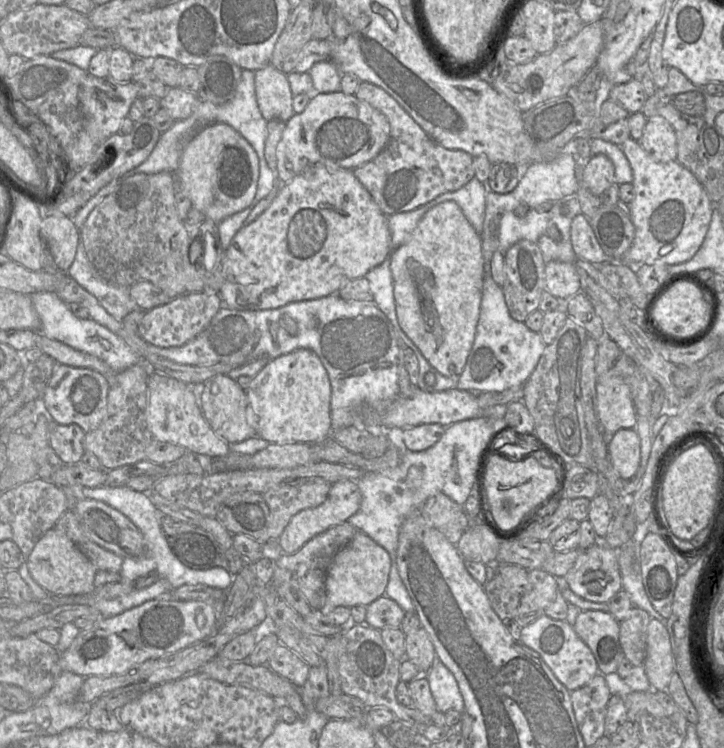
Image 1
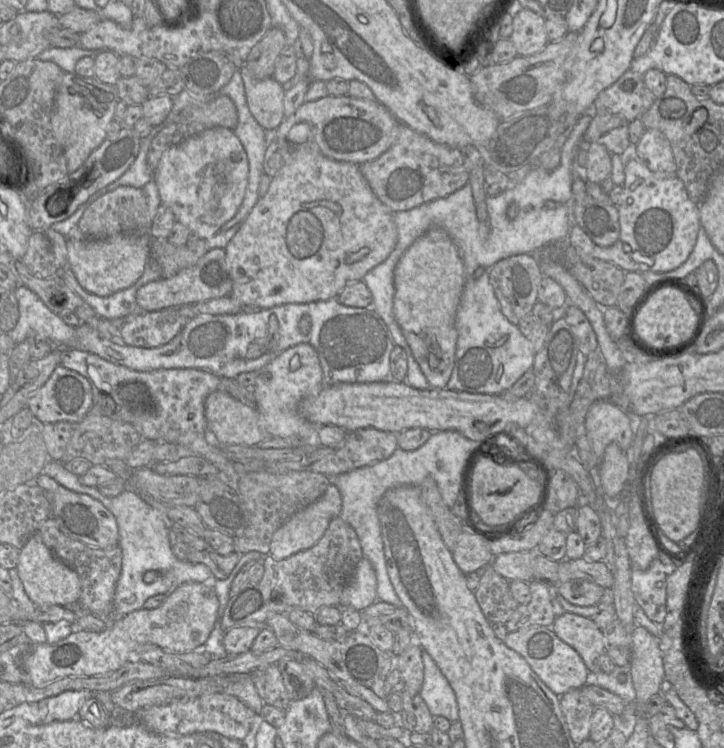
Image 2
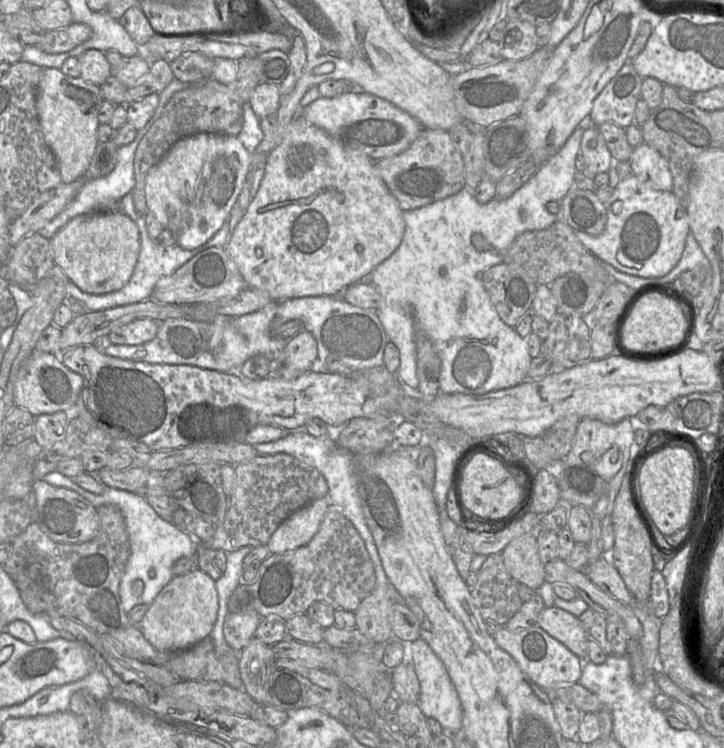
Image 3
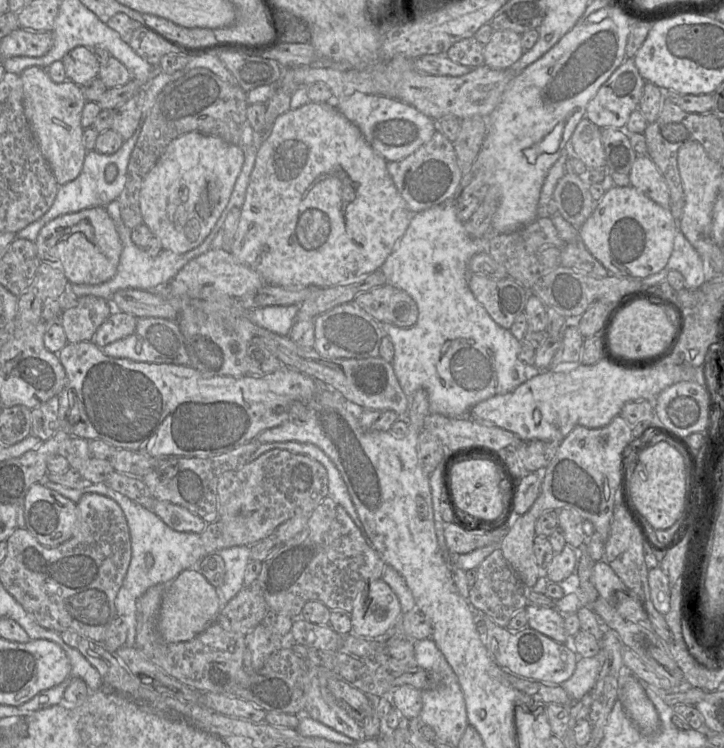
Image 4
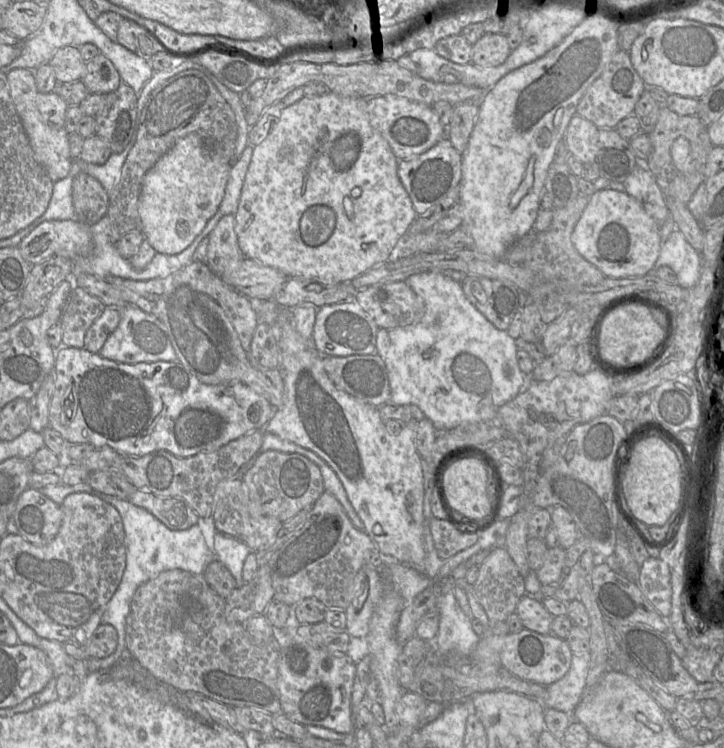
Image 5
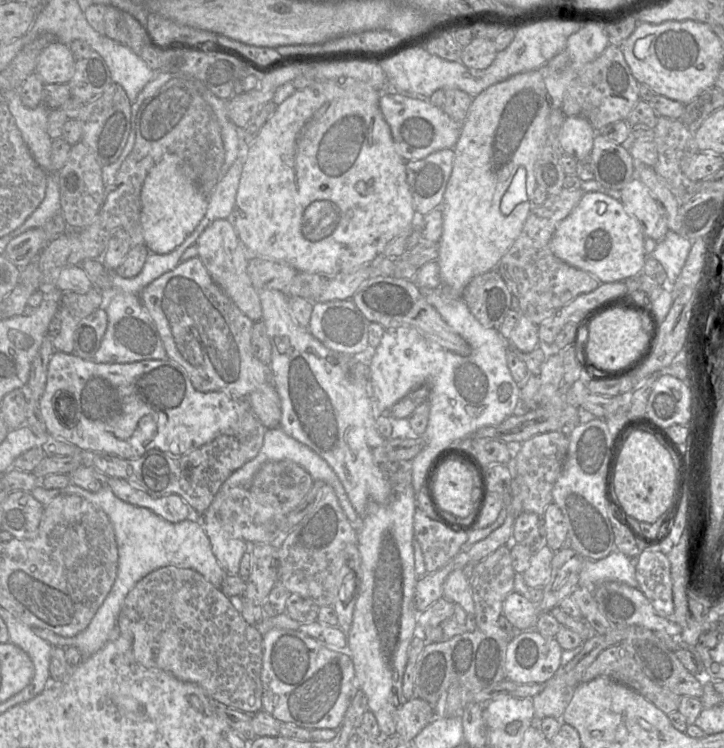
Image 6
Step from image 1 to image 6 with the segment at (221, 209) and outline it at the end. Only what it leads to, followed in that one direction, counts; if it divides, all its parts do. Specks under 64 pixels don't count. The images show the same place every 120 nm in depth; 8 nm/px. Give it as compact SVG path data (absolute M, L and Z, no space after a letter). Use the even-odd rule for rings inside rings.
M176 154L165 155L148 173L141 192L141 227L144 245L154 254L168 254L194 231L206 214L208 198L197 189L188 175L194 176L186 161Z

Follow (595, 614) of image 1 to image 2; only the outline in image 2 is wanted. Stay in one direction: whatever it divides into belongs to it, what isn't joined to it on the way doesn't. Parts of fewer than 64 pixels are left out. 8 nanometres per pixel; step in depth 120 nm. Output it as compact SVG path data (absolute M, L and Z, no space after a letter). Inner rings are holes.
M565 612L555 618L552 630L579 653L589 671L601 671L598 658L605 652L604 637L592 619Z

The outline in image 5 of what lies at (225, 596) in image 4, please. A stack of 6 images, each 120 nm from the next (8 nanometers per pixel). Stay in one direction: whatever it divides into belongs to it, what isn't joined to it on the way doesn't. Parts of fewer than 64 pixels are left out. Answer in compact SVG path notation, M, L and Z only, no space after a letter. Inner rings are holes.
M216 532L214 536L214 555L235 578L237 588L244 584L242 574L246 557L252 550L243 542Z

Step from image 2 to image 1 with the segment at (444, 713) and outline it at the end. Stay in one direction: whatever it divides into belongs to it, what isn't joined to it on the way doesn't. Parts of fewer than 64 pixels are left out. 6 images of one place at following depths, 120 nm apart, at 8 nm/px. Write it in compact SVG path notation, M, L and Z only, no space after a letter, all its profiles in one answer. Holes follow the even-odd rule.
M437 655L426 678L438 711L445 713L449 710L456 710L463 714L464 700L457 680Z

